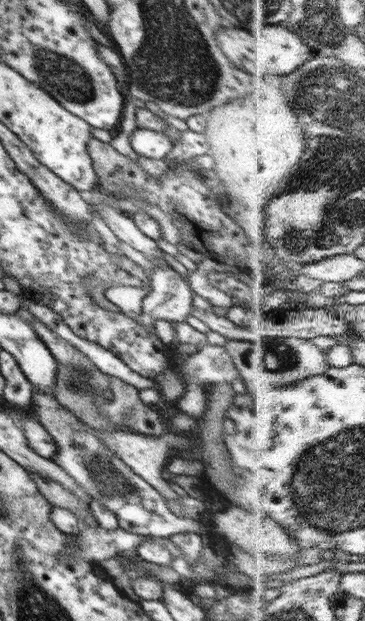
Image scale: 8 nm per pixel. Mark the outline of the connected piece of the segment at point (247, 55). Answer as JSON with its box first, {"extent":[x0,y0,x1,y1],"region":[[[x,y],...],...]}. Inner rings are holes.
{"extent":[216,24,317,76],"region":[[[286,24],[271,25],[264,30],[262,28],[256,28],[256,30],[220,28],[216,32],[216,40],[218,40],[218,46],[224,50],[224,54],[228,56],[228,60],[234,62],[238,68],[246,70],[248,74],[288,76],[317,56],[311,46]]]}

